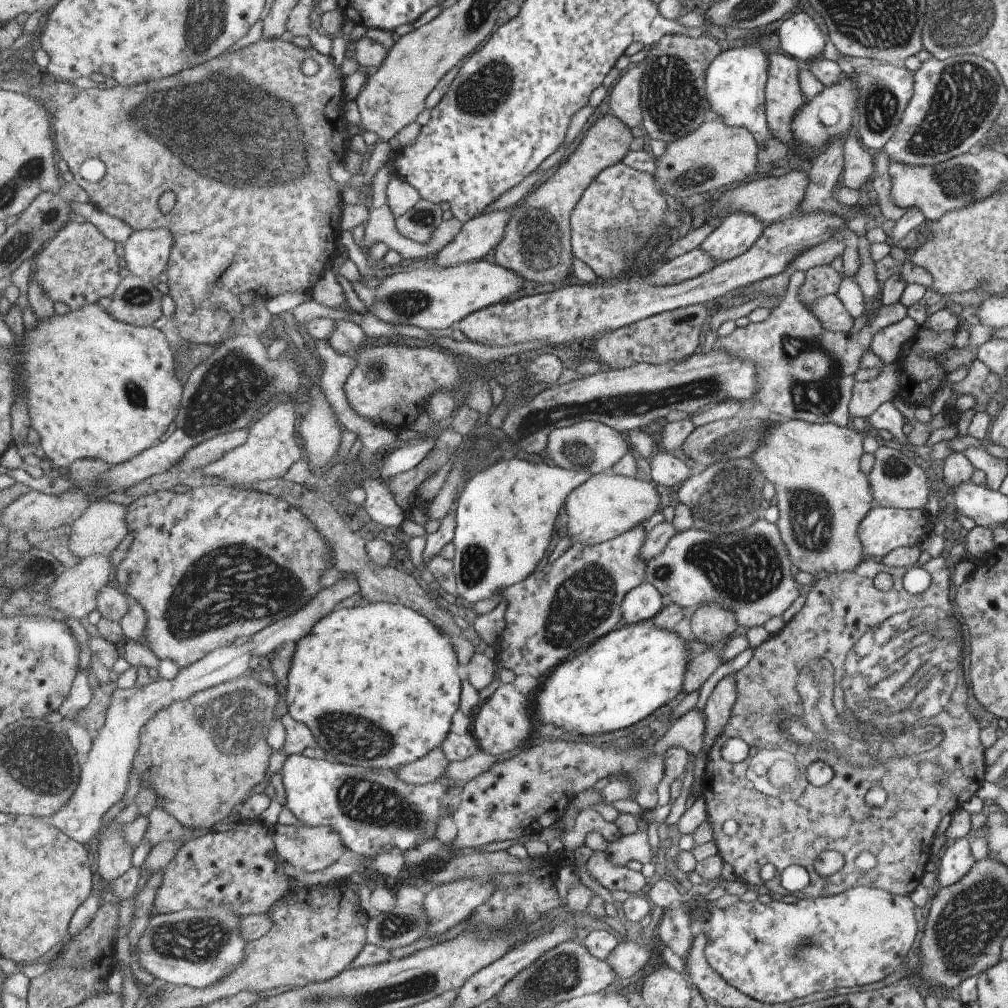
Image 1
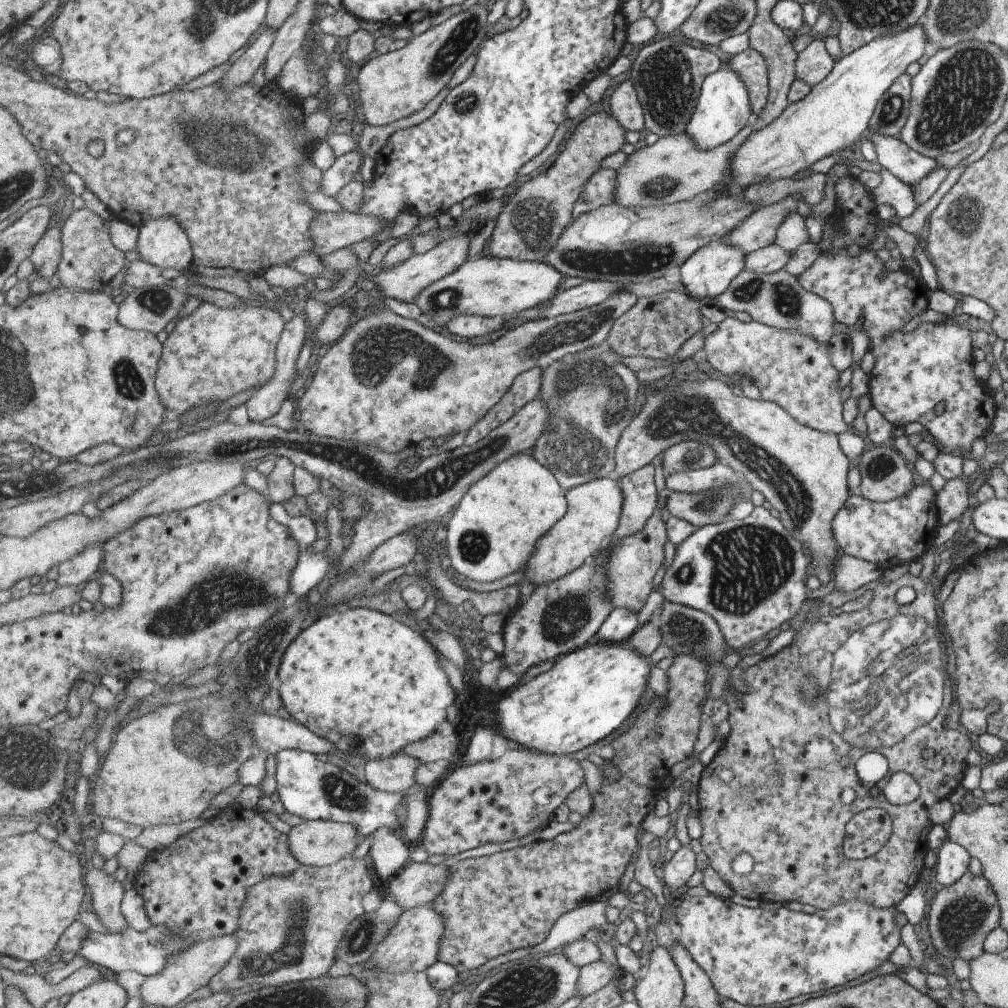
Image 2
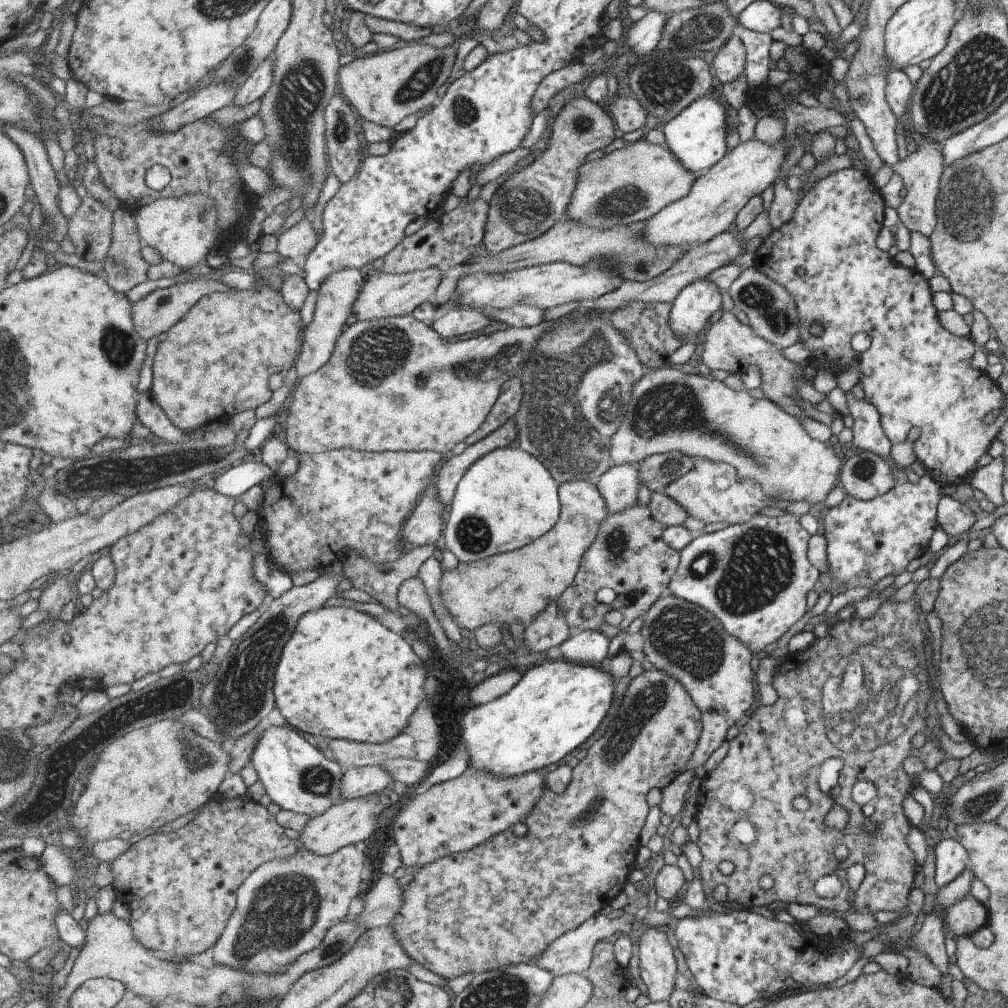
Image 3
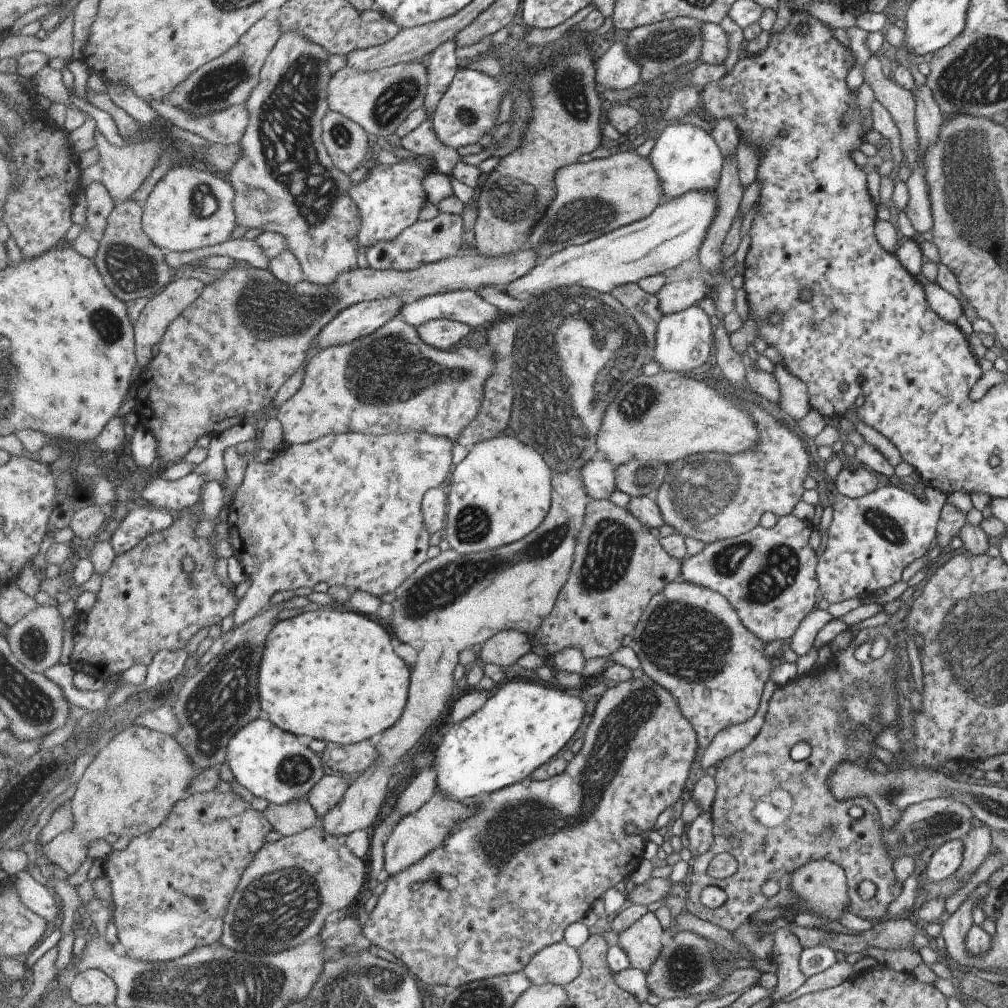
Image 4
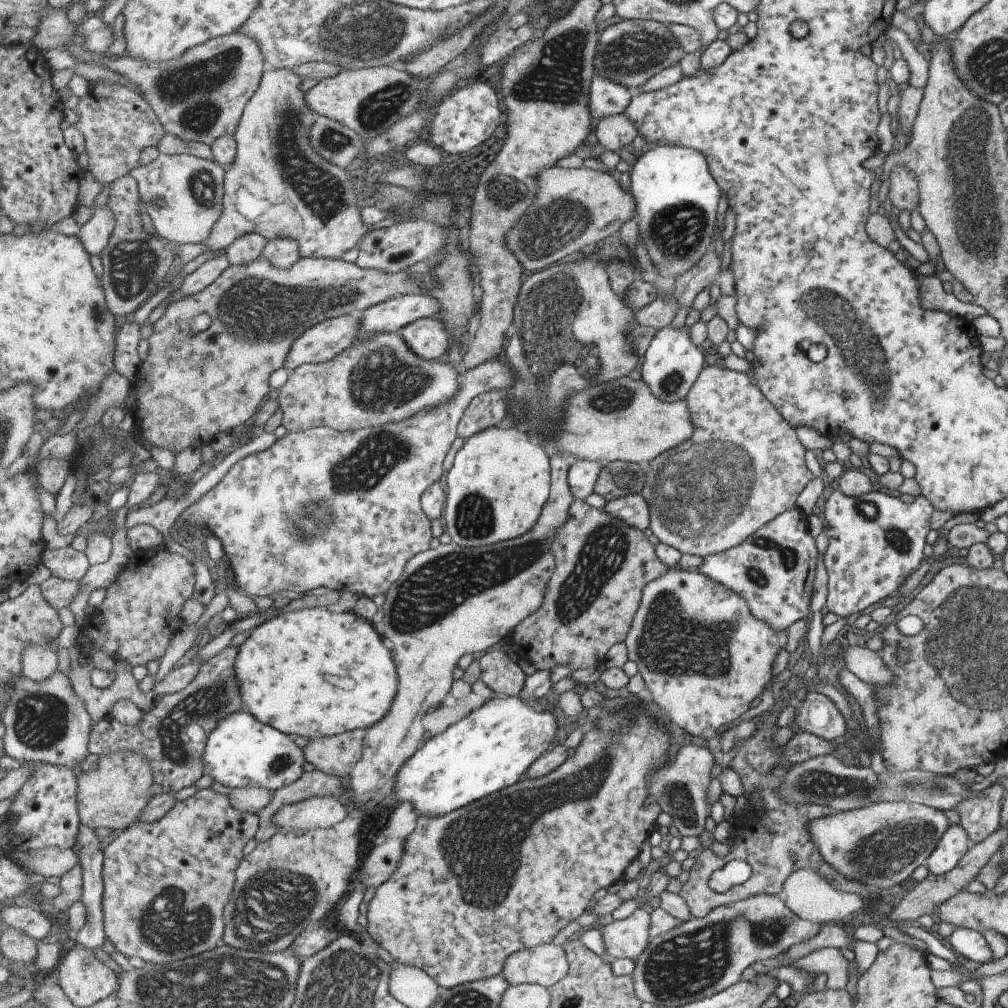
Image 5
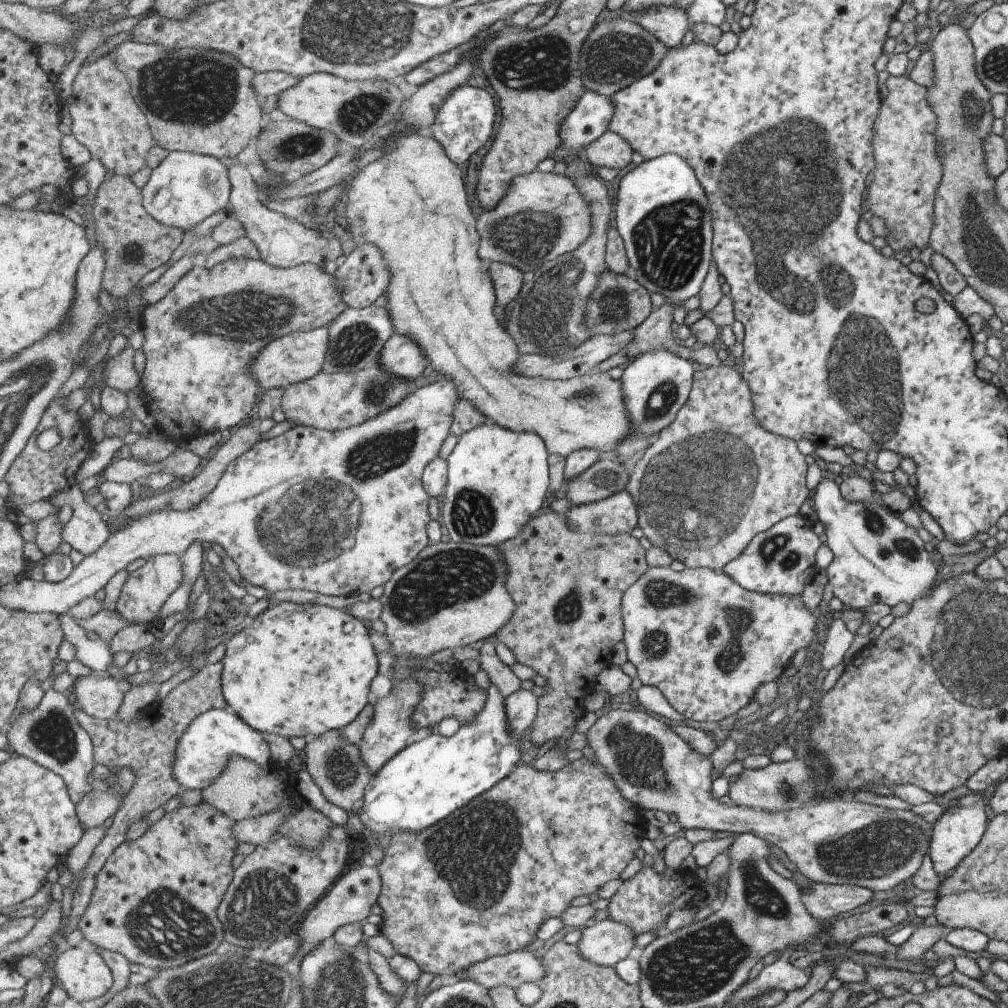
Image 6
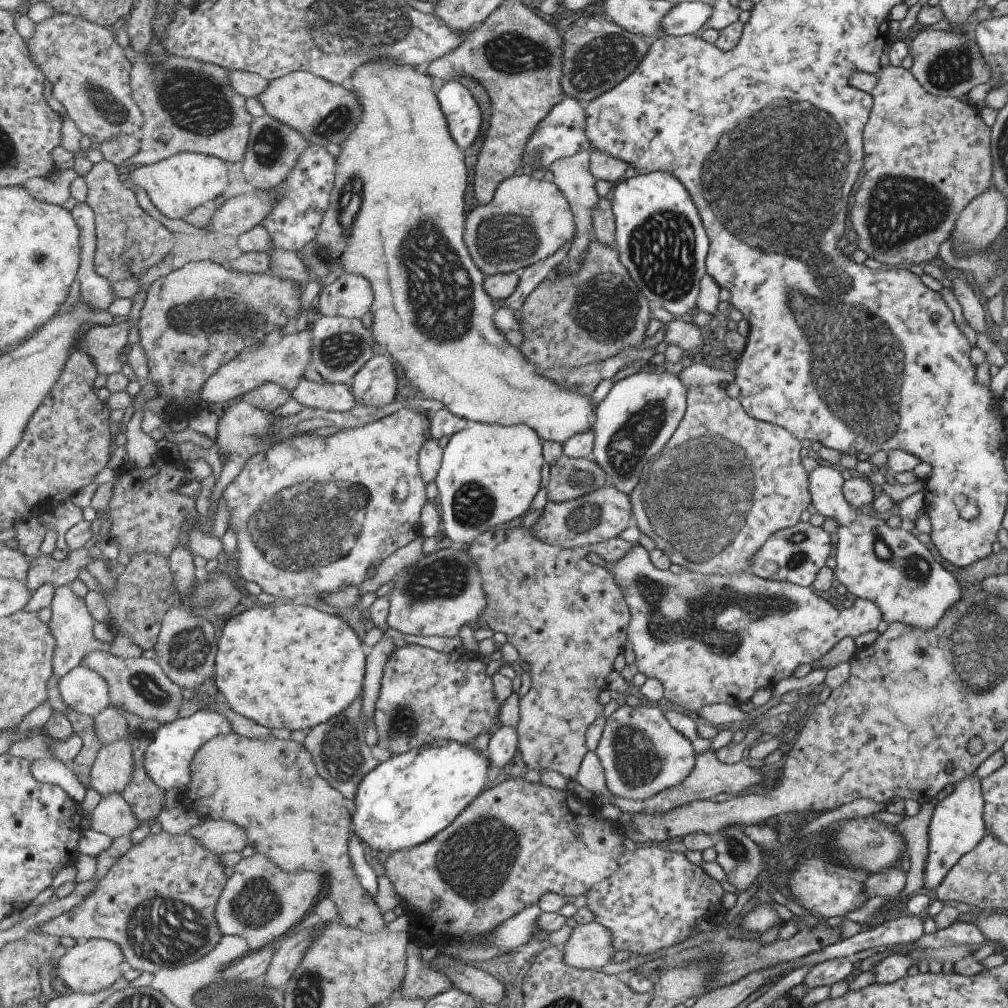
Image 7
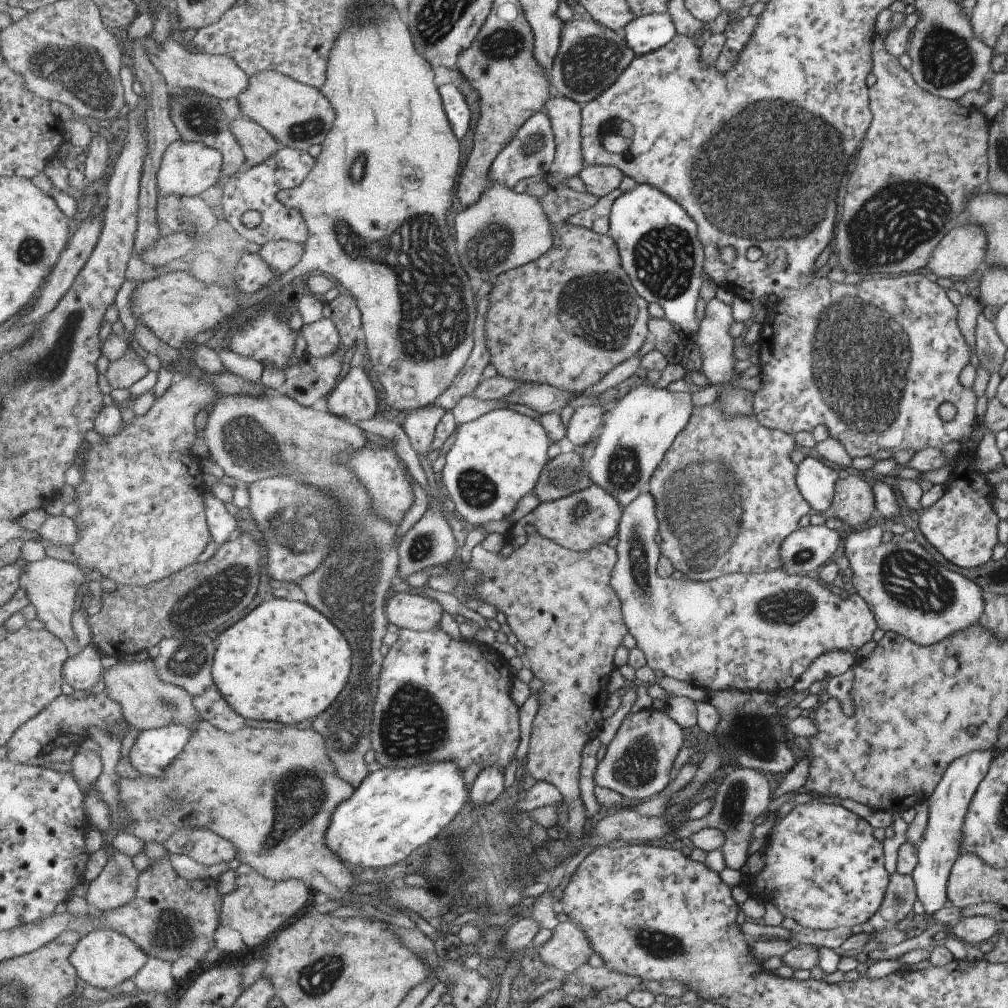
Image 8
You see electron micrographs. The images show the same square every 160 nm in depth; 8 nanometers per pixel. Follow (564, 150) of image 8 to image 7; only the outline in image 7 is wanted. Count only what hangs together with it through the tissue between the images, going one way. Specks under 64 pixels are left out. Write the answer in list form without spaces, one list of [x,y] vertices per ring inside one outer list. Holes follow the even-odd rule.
[[[589,149],[585,151],[577,151],[573,153],[573,156],[563,157],[556,160],[549,166],[549,170],[552,172],[554,179],[552,180],[564,193],[571,205],[573,216],[575,217],[576,225],[576,239],[574,240],[571,248],[569,250],[568,257],[564,260],[561,266],[557,267],[555,272],[555,277],[559,273],[564,272],[575,272],[579,268],[578,260],[580,256],[585,252],[585,247],[593,236],[592,230],[592,220],[590,210],[594,207],[597,199],[600,199],[595,190],[593,190],[593,183],[596,181],[594,176],[589,172],[588,158]]]

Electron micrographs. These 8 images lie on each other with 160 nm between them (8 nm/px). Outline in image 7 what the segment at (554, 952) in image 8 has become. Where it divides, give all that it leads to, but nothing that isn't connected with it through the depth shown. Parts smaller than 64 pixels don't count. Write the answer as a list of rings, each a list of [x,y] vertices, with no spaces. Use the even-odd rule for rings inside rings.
[[[593,921],[572,924],[572,933],[563,944],[565,962],[574,969],[599,969],[613,954],[610,940],[610,932]]]

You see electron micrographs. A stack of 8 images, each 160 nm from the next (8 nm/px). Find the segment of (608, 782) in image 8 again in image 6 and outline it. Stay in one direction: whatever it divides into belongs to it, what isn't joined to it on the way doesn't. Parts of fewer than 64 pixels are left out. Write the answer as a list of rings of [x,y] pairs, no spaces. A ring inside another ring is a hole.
[[[635,706],[631,710],[611,709],[605,714],[601,715],[596,722],[586,732],[586,742],[589,748],[593,750],[594,758],[596,762],[602,767],[602,770],[608,775],[608,777],[616,785],[620,795],[629,801],[631,805],[636,805],[640,809],[654,810],[661,809],[663,812],[669,814],[675,814],[679,824],[683,829],[690,828],[703,828],[703,830],[722,831],[724,834],[731,834],[734,832],[738,833],[751,833],[757,838],[760,838],[767,845],[775,845],[787,858],[793,863],[793,866],[797,869],[800,875],[806,878],[807,881],[812,883],[823,883],[826,885],[844,885],[854,884],[859,885],[875,892],[876,895],[890,895],[896,894],[897,890],[902,887],[901,882],[912,878],[912,874],[919,868],[922,856],[927,853],[931,824],[922,820],[919,816],[916,816],[910,810],[899,810],[899,809],[886,809],[883,807],[875,807],[873,805],[867,805],[865,803],[855,802],[851,796],[845,796],[845,798],[839,798],[839,794],[829,795],[825,802],[819,802],[819,804],[809,804],[802,807],[797,807],[789,811],[766,811],[756,810],[749,807],[738,807],[735,804],[727,806],[723,803],[719,803],[717,799],[709,796],[709,788],[711,784],[711,761],[709,757],[697,754],[689,745],[665,722],[657,720],[655,716],[651,716],[640,707]]]

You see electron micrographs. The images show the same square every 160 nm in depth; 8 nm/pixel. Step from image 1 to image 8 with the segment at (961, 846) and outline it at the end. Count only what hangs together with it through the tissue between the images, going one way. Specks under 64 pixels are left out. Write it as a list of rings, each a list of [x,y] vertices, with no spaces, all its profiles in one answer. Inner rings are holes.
[[[973,749],[958,759],[952,760],[942,772],[933,792],[925,800],[928,808],[928,821],[921,836],[921,842],[917,846],[918,861],[910,875],[914,882],[916,898],[922,903],[927,916],[943,909],[943,903],[948,899],[946,880],[951,865],[961,854],[958,842],[964,814],[977,785],[987,772],[991,762],[991,751],[991,749]]]

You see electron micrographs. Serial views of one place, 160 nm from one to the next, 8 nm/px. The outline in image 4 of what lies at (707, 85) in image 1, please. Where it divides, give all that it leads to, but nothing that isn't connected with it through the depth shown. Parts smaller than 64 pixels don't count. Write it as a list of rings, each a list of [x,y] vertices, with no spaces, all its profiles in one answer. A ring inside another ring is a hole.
[[[685,124],[667,126],[654,140],[646,159],[658,175],[660,195],[665,201],[689,191],[713,191],[717,188],[722,158],[709,133]]]

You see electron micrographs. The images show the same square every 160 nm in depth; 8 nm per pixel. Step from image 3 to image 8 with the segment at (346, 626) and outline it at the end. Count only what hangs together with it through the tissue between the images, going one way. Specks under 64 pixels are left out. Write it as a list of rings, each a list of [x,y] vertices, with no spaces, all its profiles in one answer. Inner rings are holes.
[[[278,598],[263,601],[243,620],[222,632],[216,642],[216,659],[212,668],[215,686],[241,716],[253,720],[274,720],[283,722],[283,725],[294,725],[315,719],[339,698],[352,675],[354,656],[348,637],[309,602]]]

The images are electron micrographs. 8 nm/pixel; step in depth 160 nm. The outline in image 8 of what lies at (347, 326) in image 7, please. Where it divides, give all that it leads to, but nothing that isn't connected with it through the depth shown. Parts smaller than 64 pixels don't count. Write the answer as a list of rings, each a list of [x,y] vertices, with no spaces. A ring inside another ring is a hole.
[[[325,318],[308,325],[303,324],[301,333],[306,341],[306,354],[311,357],[333,354],[343,341],[335,323]]]

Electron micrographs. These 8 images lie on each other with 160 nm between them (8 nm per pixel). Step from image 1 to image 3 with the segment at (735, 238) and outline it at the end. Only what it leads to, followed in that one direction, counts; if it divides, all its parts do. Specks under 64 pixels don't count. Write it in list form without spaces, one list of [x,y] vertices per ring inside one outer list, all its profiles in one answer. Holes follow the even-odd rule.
[[[706,276],[682,288],[676,298],[672,300],[668,312],[668,319],[666,322],[670,334],[682,344],[694,342],[696,340],[695,338],[703,332],[705,324],[709,322],[709,316],[721,306],[719,294],[719,289],[713,283],[709,283],[706,280]]]

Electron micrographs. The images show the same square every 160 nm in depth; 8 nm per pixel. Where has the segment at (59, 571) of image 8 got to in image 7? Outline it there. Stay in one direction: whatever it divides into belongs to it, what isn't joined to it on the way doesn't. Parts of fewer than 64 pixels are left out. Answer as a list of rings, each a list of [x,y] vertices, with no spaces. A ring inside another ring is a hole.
[[[95,651],[89,653],[82,664],[97,671],[108,682],[111,705],[120,711],[130,712],[142,722],[155,720],[161,724],[170,723],[180,716],[184,703],[182,688],[164,671],[164,667],[154,659],[143,657],[123,658],[111,653]]]

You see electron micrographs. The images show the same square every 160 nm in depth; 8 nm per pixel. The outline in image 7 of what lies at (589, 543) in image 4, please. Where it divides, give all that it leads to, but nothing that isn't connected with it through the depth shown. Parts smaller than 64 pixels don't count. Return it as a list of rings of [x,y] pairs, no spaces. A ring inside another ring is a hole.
[[[516,525],[503,526],[493,531],[485,531],[477,540],[473,541],[469,553],[471,558],[478,564],[479,572],[483,579],[483,588],[486,594],[486,607],[482,612],[482,618],[493,631],[503,632],[507,641],[519,652],[521,660],[529,664],[529,674],[531,678],[531,688],[529,692],[520,699],[518,723],[518,733],[520,736],[519,752],[527,768],[551,769],[561,773],[566,779],[574,780],[577,776],[579,762],[585,754],[585,730],[599,718],[603,705],[597,702],[597,694],[607,689],[605,678],[609,674],[609,666],[613,664],[613,658],[619,654],[621,646],[628,640],[626,628],[628,627],[629,608],[624,599],[624,595],[619,585],[613,580],[611,566],[633,546],[632,543],[624,541],[618,537],[611,540],[601,541],[594,545],[583,546],[580,548],[568,549],[552,545],[548,541],[538,539],[532,532],[532,528],[518,528]]]

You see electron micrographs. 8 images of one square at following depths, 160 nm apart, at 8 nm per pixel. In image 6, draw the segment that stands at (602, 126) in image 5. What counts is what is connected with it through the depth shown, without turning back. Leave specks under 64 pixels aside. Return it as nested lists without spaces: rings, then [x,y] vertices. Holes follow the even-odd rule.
[[[605,131],[586,148],[586,158],[594,167],[606,166],[619,170],[631,160],[632,150],[619,135]]]

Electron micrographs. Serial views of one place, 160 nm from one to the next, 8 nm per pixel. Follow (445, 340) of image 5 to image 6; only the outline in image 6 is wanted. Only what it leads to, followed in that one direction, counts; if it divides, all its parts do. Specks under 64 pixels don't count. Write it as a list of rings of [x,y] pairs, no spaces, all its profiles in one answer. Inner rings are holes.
[[[395,333],[388,341],[384,344],[380,358],[378,359],[378,364],[388,373],[400,377],[405,381],[414,381],[423,376],[425,372],[425,367],[430,364],[428,358],[424,355],[422,348],[412,341],[409,337],[405,335],[400,335]]]

